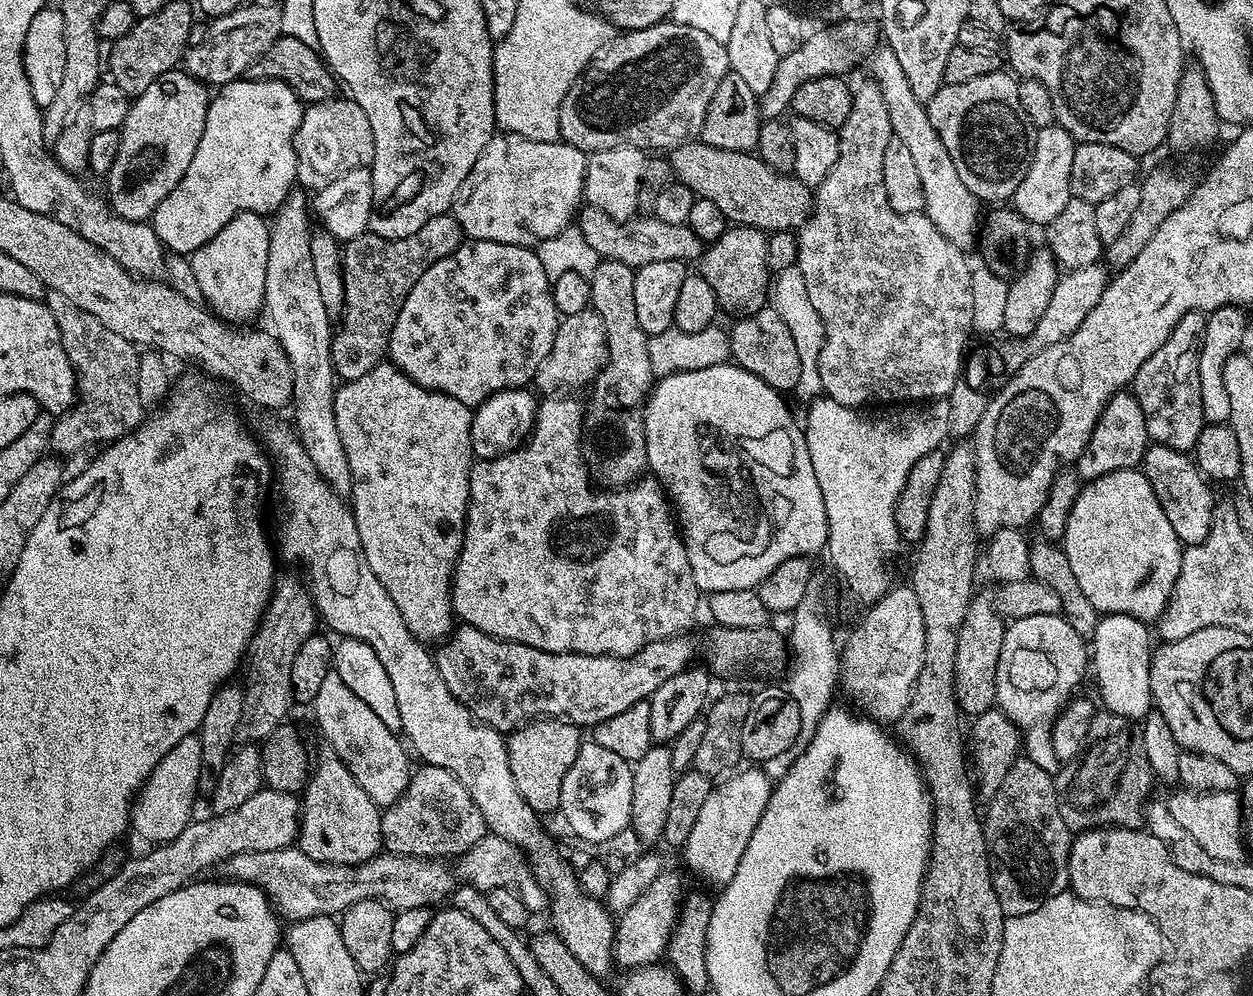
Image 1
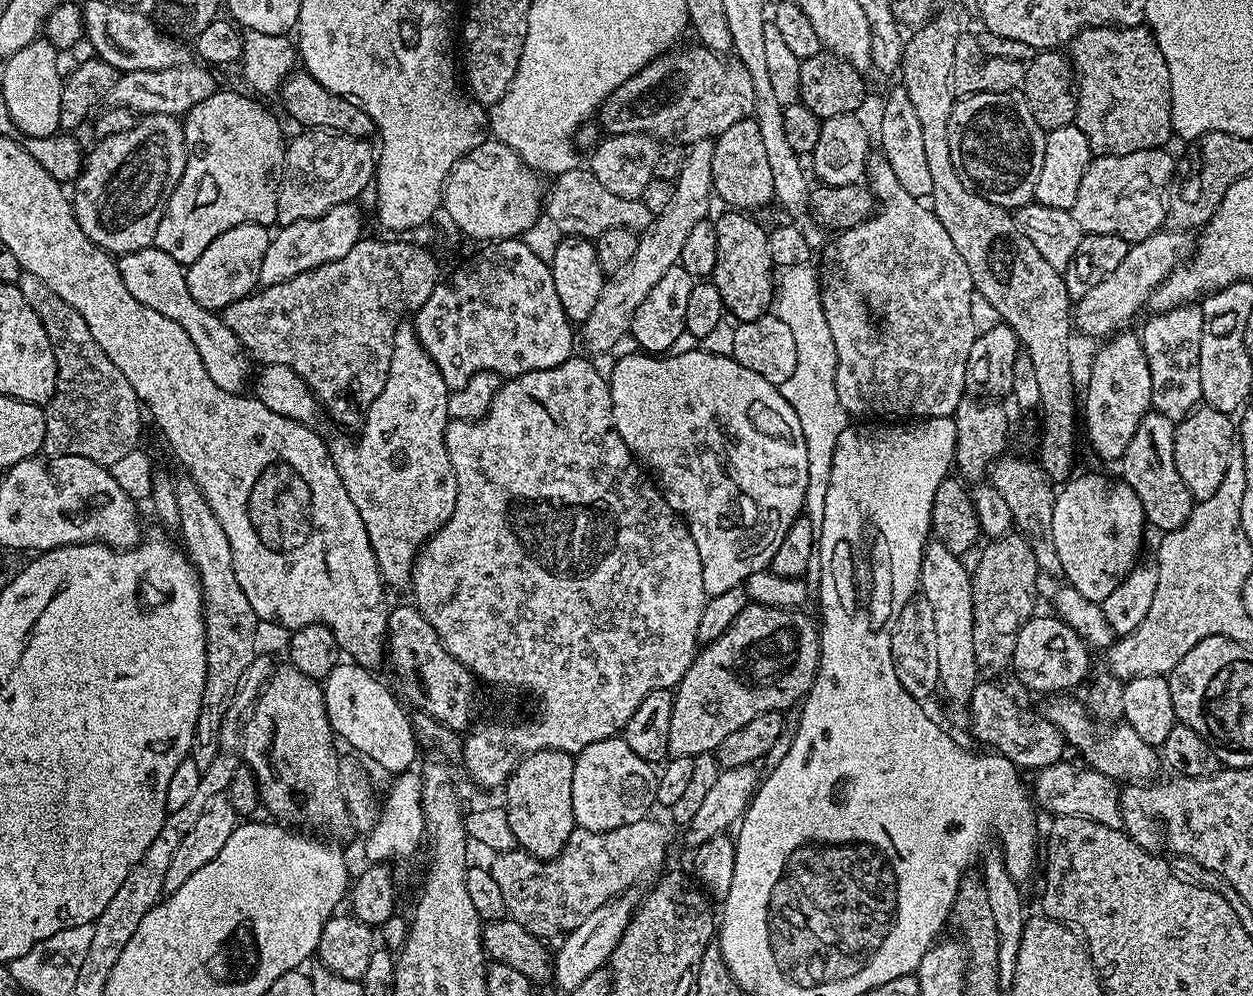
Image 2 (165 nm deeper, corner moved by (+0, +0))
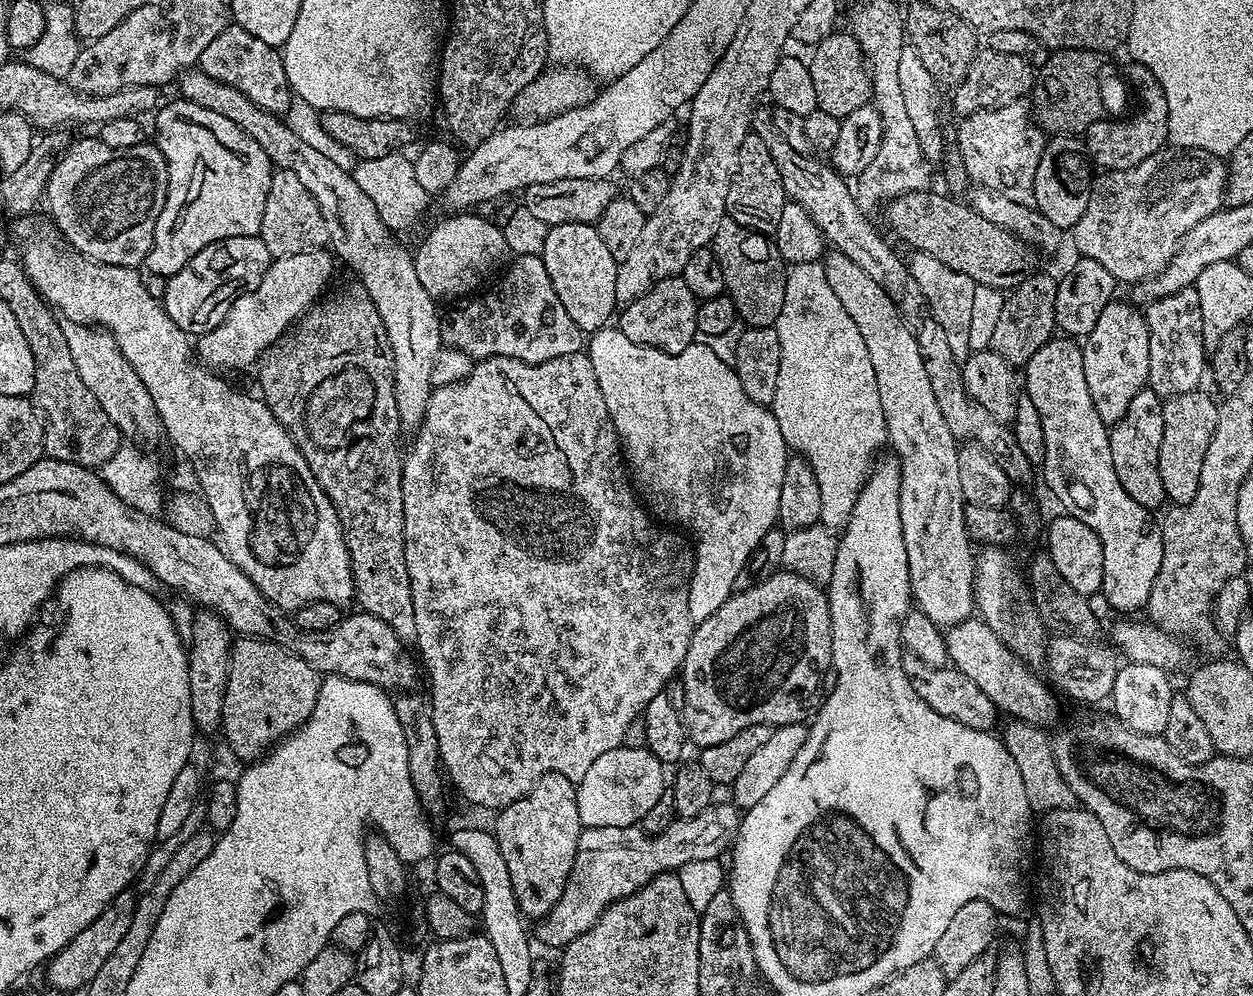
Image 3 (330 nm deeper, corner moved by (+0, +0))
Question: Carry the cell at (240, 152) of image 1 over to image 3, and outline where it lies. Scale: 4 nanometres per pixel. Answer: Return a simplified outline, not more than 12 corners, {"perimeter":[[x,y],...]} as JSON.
{"perimeter":[[155,113],[168,189],[146,268],[259,236],[274,165],[230,118]]}

